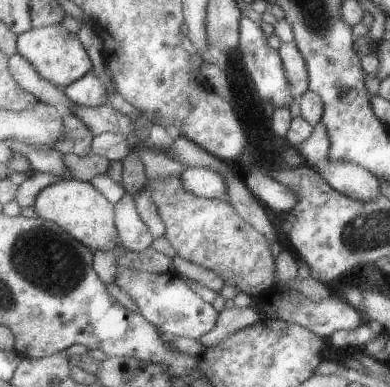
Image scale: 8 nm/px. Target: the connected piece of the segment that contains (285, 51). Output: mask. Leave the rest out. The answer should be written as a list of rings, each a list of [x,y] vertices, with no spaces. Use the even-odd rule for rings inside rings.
[[[295,42],[282,43],[279,53],[292,89],[292,97],[301,98],[310,90],[310,71],[305,56]]]

